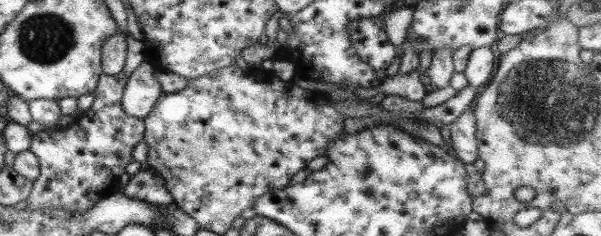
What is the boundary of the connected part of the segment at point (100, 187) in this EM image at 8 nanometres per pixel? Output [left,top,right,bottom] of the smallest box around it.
[25,36,144,215]

